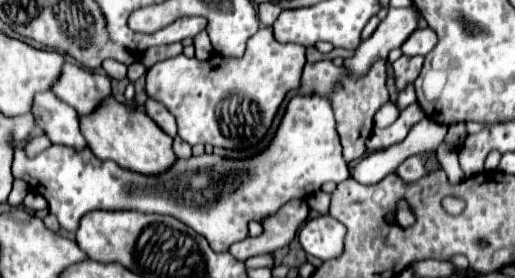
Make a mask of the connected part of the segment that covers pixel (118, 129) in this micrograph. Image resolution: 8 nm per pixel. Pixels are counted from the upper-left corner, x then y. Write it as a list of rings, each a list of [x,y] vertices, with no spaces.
[[[115,99],[103,103],[103,107],[99,107],[99,111],[91,111],[91,115],[79,115],[79,123],[87,145],[99,159],[111,159],[125,169],[145,175],[167,171],[175,163],[175,153],[171,149],[173,139],[161,131],[147,113],[117,103]]]

